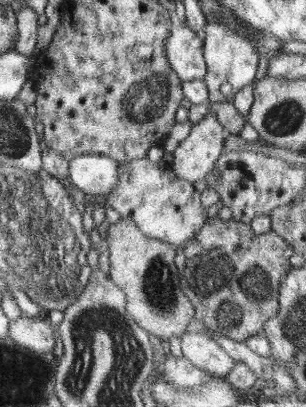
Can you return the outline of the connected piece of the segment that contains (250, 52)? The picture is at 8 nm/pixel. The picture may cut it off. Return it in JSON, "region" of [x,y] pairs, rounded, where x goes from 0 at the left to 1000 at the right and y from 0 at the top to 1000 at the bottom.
{"region":[[[676,54],[663,69],[667,130],[673,160],[683,165],[667,199],[686,224],[683,253],[761,251],[768,231],[794,214],[820,216],[833,184],[840,184],[840,157],[846,155],[843,125],[804,91],[765,81],[761,74],[735,69],[709,54]]]}

